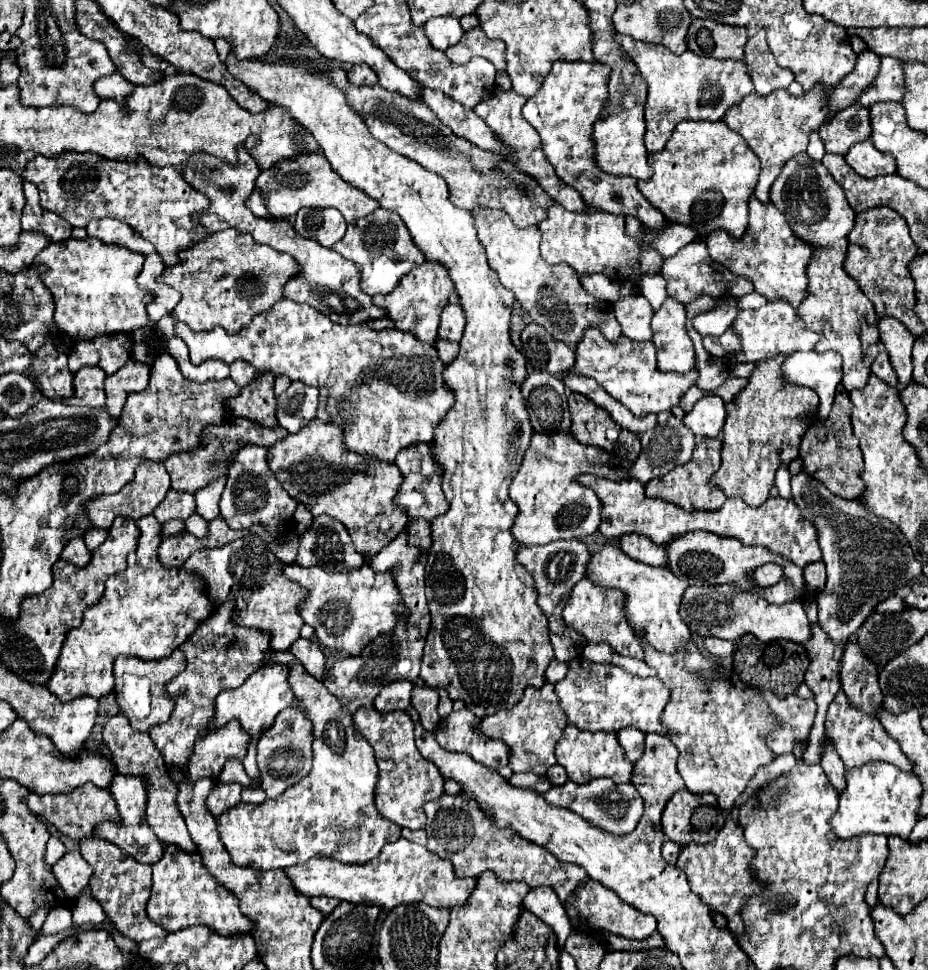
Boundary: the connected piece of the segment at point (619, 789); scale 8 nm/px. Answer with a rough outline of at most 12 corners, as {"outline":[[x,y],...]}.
{"outline":[[608,778],[552,786],[550,806],[580,814],[612,836],[642,816],[632,784]]}

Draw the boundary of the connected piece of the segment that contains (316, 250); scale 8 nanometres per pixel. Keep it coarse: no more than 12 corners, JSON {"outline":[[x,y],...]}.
{"outline":[[192,154],[180,174],[210,200],[192,220],[288,252],[302,272],[284,296],[336,324],[384,318],[358,268],[246,206],[260,168]]}

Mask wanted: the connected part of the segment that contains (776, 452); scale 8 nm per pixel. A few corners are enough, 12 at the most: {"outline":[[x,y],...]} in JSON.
{"outline":[[758,362],[728,408],[710,480],[754,507],[798,456],[810,388]]}

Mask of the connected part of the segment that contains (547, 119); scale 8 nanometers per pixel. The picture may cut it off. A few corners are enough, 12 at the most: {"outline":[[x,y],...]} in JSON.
{"outline":[[554,62],[522,108],[556,176],[588,208],[668,220],[636,188],[592,164],[592,124],[610,68]]}

